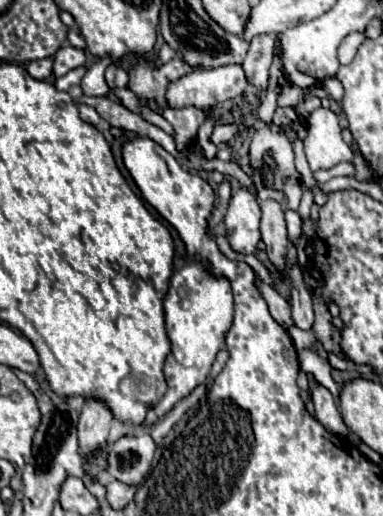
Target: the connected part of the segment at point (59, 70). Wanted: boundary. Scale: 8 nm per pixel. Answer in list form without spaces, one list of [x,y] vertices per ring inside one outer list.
[[[62,47],[58,49],[58,53],[54,55],[54,75],[62,77],[68,71],[84,65],[86,61],[86,53],[84,49],[76,49],[76,47]]]

